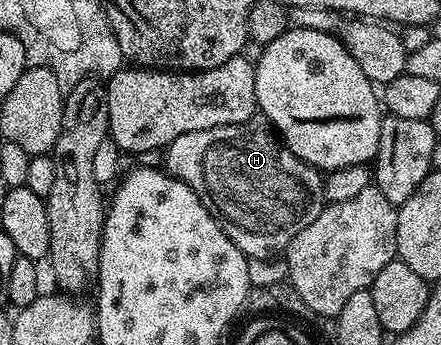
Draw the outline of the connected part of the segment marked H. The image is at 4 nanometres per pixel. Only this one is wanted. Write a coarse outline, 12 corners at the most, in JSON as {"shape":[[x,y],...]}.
{"shape":[[263,114],[163,149],[253,261],[326,207]]}

